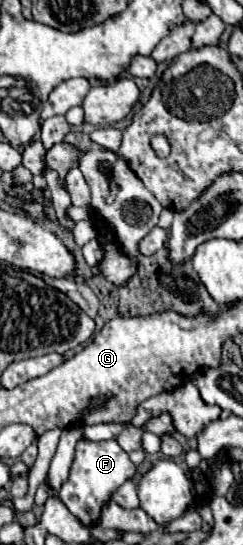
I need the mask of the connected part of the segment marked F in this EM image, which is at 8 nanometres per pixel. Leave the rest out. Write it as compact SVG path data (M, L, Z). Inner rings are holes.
M83 437L75 447L75 459L69 477L57 491L57 497L85 527L93 527L99 523L101 509L111 499L113 491L119 489L125 481L129 481L133 475L135 465L117 441L89 441Z

